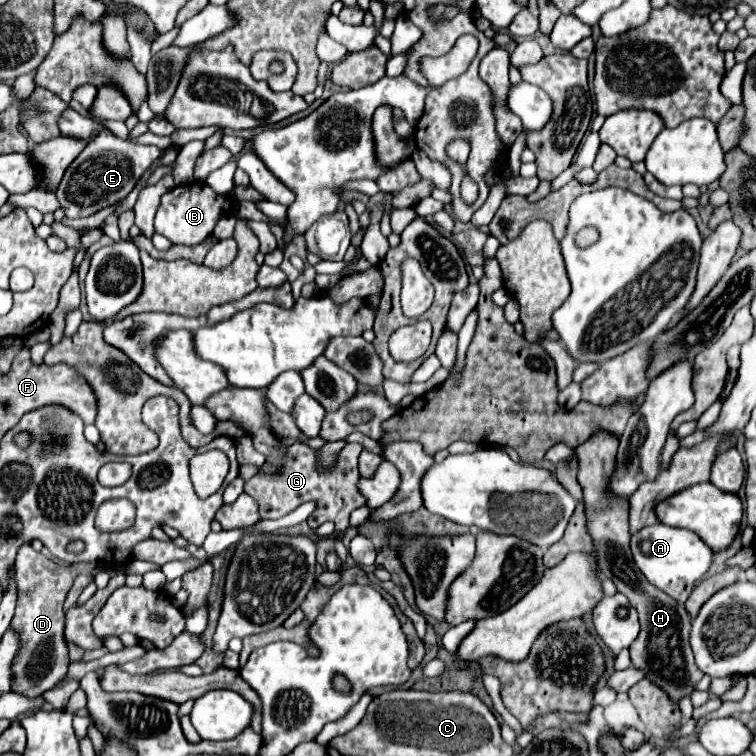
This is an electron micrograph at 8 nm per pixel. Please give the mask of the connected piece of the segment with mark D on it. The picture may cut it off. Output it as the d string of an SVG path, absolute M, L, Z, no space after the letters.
M24 543L18 551L16 557L16 613L14 619L10 623L10 629L16 631L20 635L20 647L16 653L16 659L12 661L12 691L22 693L30 699L34 697L42 697L48 689L56 687L68 673L68 647L66 647L66 639L64 639L64 609L62 603L72 587L74 577L78 575L76 565L60 565L44 555L38 555L30 543Z

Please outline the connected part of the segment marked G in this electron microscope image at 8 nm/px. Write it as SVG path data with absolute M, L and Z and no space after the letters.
M294 443L286 449L282 465L274 473L256 473L244 487L248 495L252 495L260 505L262 519L278 519L292 511L297 506L310 500L317 502L314 513L310 515L312 525L322 525L324 521L332 521L336 525L334 533L340 533L350 526L350 513L364 505L364 497L358 493L356 483L360 479L358 473L358 455L362 451L360 443L348 443L340 457L338 465L332 471L320 473L316 469L316 455L314 449L310 449L304 443Z

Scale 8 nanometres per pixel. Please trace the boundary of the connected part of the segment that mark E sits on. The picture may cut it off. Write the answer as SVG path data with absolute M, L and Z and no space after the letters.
M104 129L104 135L100 135L100 139L92 139L92 143L88 143L86 149L70 163L58 185L56 197L64 209L64 215L70 219L88 217L124 199L134 189L142 173L150 169L150 153L160 153L158 149L154 151L152 147L154 145L138 145L120 139L112 131Z

